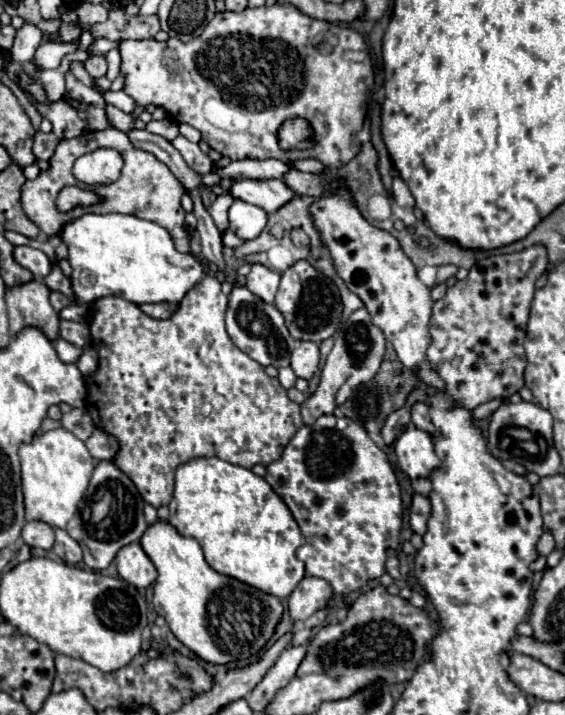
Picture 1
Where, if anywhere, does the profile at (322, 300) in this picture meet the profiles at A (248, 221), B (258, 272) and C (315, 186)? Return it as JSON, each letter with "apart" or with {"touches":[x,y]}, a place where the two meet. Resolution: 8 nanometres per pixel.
{"A":"apart","B":{"touches":[277,289]},"C":"apart"}

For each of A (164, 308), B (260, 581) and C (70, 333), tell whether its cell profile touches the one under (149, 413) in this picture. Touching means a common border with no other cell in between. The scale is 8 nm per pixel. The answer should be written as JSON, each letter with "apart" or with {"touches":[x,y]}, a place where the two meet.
{"A":{"touches":[156,317]},"B":{"touches":[198,457]},"C":{"touches":[89,333]}}

